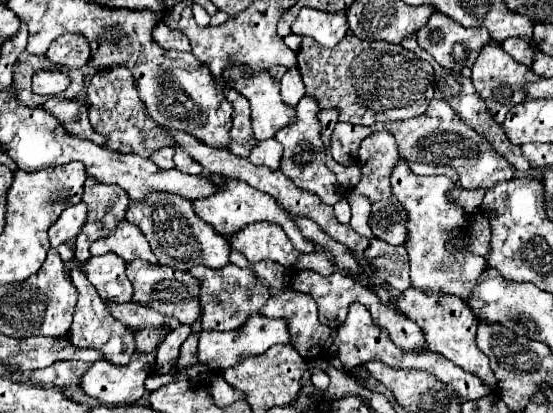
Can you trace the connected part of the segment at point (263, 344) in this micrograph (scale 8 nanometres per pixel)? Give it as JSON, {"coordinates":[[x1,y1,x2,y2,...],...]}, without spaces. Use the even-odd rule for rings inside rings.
{"coordinates":[[251,314,247,318,247,322,233,332,201,332,201,336,199,336,199,360,209,370,223,372,229,366,237,364,241,358,259,356,275,344,287,344,289,338,291,336,287,332,287,322,285,320,273,320,273,318,265,318,261,314]]}

